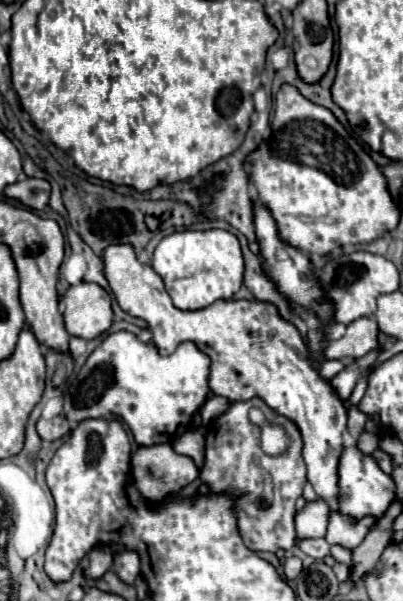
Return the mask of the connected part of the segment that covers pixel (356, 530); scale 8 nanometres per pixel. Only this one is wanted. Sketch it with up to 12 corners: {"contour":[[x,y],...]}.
{"contour":[[329,510],[325,540],[349,550],[357,548],[375,516],[353,520]]}

